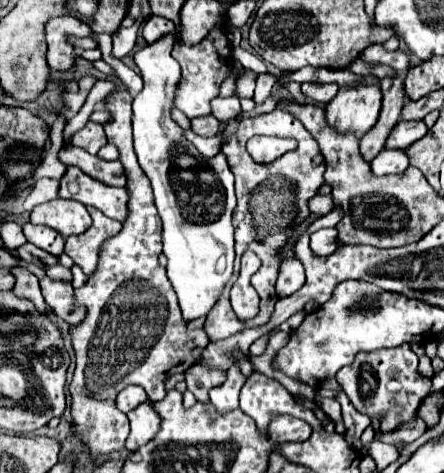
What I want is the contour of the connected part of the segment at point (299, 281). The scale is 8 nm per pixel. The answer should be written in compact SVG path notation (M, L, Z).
M283 258L281 262L281 272L279 272L279 280L277 280L277 296L285 298L295 294L305 282L305 270L303 264L297 258Z

